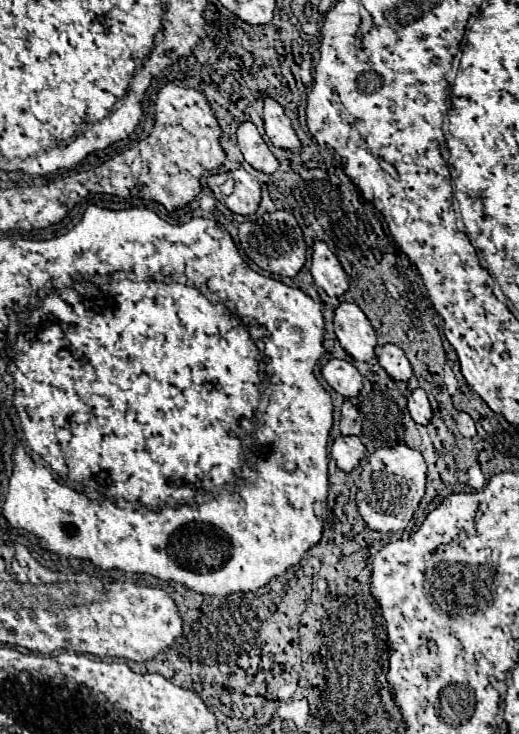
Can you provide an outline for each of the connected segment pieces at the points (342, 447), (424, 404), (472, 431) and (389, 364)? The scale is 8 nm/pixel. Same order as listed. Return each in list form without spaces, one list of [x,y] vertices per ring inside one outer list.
[[[336,437],[332,443],[332,459],[336,461],[336,465],[350,473],[354,467],[358,467],[360,459],[366,455],[366,447],[362,445],[362,441],[358,437]]]
[[[414,389],[408,399],[408,409],[416,425],[428,425],[432,421],[432,407],[422,389]]]
[[[458,413],[458,417],[456,417],[456,427],[458,427],[458,431],[464,435],[464,437],[474,437],[476,435],[476,427],[474,427],[474,421],[472,421],[472,417],[468,415],[468,413]]]
[[[392,343],[384,345],[378,357],[380,365],[384,367],[384,371],[394,379],[394,381],[408,381],[412,377],[412,365],[406,359],[404,351]]]

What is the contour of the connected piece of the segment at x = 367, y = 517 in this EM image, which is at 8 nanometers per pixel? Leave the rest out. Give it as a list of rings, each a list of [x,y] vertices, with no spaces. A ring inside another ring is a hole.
[[[404,445],[382,447],[374,451],[362,465],[356,495],[358,513],[374,531],[400,531],[408,525],[414,511],[418,509],[418,503],[424,495],[424,485],[426,463],[418,451]]]

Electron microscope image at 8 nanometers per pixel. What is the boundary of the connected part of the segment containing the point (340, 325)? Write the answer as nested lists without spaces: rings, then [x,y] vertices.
[[[342,303],[334,311],[334,333],[342,349],[356,361],[370,361],[376,347],[376,331],[354,303]]]

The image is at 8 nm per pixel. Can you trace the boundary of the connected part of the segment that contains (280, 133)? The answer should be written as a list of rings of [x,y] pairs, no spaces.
[[[270,97],[264,99],[264,127],[266,127],[266,135],[270,137],[272,145],[286,149],[286,151],[294,151],[294,153],[302,151],[302,143],[296,137],[282,105],[278,105]]]

